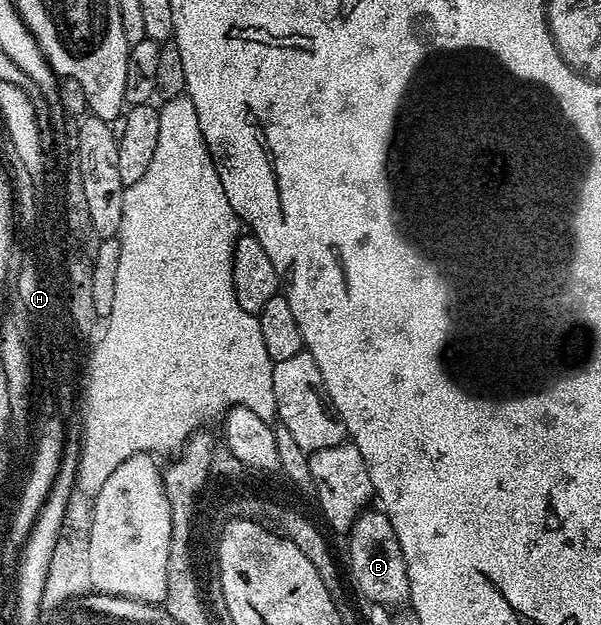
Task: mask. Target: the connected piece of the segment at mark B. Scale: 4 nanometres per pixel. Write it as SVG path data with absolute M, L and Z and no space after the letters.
M369 508L359 514L354 524L346 532L348 538L348 566L352 569L352 582L372 602L380 606L400 606L409 601L410 584L406 576L406 560L402 556L402 548L398 544L398 536L390 524L390 520L379 509Z

